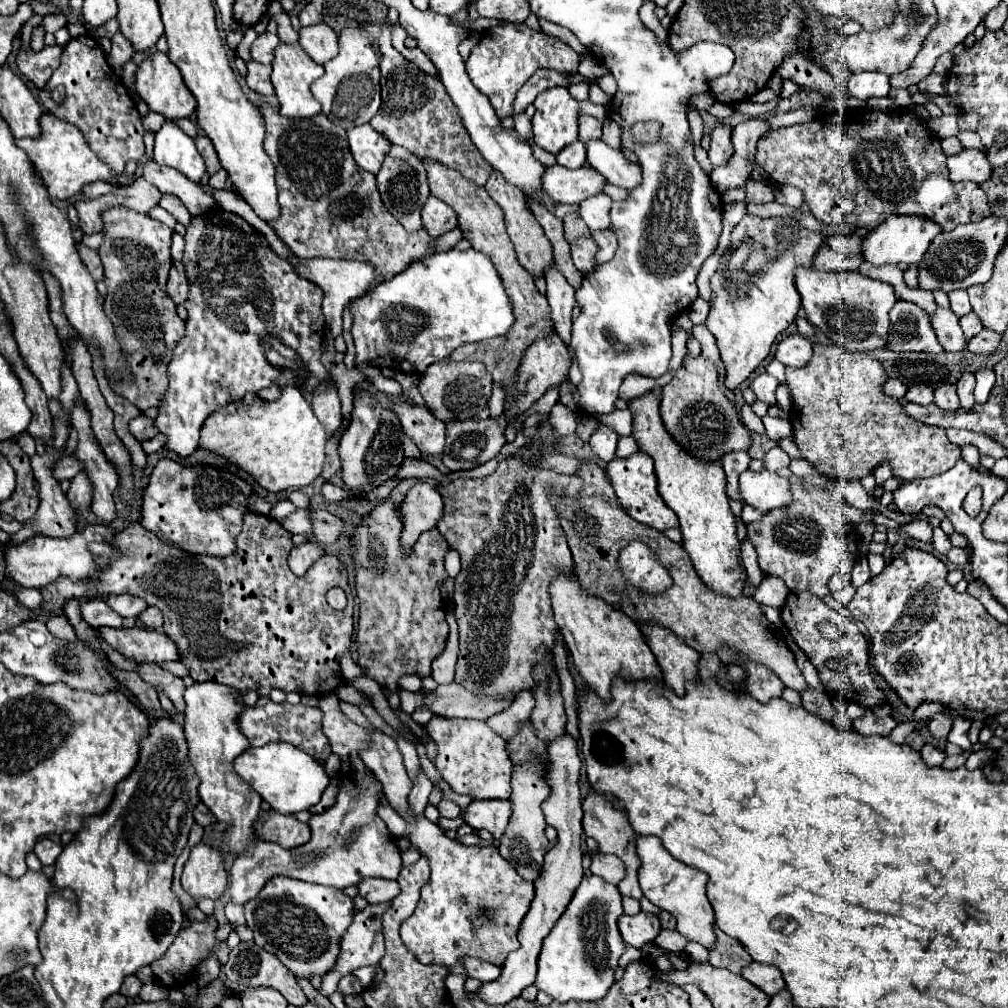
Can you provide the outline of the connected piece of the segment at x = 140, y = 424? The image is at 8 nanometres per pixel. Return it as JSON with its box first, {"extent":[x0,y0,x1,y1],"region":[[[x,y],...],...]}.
{"extent":[130,414,158,440],"region":[[[140,414],[136,416],[132,422],[130,422],[130,432],[140,440],[148,440],[148,438],[154,438],[158,434],[158,428],[154,426],[154,420],[148,418],[146,414]]]}

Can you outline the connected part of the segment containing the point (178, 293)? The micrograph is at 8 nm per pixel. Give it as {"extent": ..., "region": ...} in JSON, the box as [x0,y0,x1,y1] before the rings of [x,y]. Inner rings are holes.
{"extent":[168,262,188,304],"region":[[[174,262],[170,268],[170,278],[168,278],[168,294],[172,296],[172,300],[176,304],[184,304],[188,298],[188,278],[184,274],[184,264],[182,262]]]}

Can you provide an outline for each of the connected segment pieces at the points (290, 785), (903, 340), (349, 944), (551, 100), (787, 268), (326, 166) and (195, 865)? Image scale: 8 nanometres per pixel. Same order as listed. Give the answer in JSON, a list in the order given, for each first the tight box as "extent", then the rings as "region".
[{"extent":[234,742,330,816],"region":[[[268,742],[262,748],[248,748],[234,760],[234,766],[236,774],[240,774],[276,812],[290,816],[318,804],[322,792],[330,784],[326,766],[288,742]]]},{"extent":[888,300,942,354],"region":[[[898,300],[890,310],[888,350],[940,354],[942,346],[930,326],[930,316],[916,304]]]},{"extent":[318,904,390,997],"region":[[[370,904],[362,912],[356,912],[354,922],[346,930],[340,942],[340,956],[338,956],[334,968],[322,977],[321,988],[318,990],[323,996],[329,997],[336,989],[340,978],[350,974],[352,970],[366,966],[366,964],[378,964],[384,956],[384,940],[382,940],[382,914],[386,912],[390,904]]]},{"extent":[534,88,580,154],"region":[[[546,88],[536,96],[534,106],[534,142],[540,148],[558,154],[564,146],[578,140],[580,102],[570,96],[568,88]]]},{"extent":[706,214,826,390],"region":[[[746,214],[732,230],[730,246],[726,254],[720,258],[718,270],[710,278],[712,302],[710,314],[706,318],[706,326],[714,334],[720,348],[720,356],[726,364],[726,386],[730,390],[734,390],[740,382],[744,382],[750,376],[750,372],[768,356],[776,336],[794,322],[800,308],[800,294],[794,286],[794,270],[796,266],[814,264],[814,254],[818,252],[818,246],[822,246],[824,238],[826,236],[822,232],[808,230],[790,216],[760,218]]]},{"extent":[260,106,438,278],"region":[[[264,106],[260,114],[266,122],[264,146],[276,166],[282,208],[280,220],[270,222],[270,226],[300,258],[364,260],[372,262],[384,278],[392,278],[414,260],[434,252],[438,238],[432,238],[424,228],[408,232],[386,212],[374,174],[356,166],[344,128],[330,122],[326,114],[290,120],[280,116],[276,106]]]},{"extent":[182,844,226,898],"region":[[[198,844],[192,848],[190,858],[184,866],[182,874],[182,888],[192,898],[220,898],[226,890],[226,870],[218,850]]]}]

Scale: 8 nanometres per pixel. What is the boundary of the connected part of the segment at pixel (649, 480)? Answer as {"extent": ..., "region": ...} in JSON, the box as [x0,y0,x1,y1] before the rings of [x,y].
{"extent":[606,452,678,532],"region":[[[634,452],[628,458],[614,458],[612,462],[608,462],[606,474],[614,486],[614,492],[622,504],[622,508],[638,522],[648,524],[660,532],[664,532],[666,528],[678,526],[678,518],[676,514],[662,502],[658,490],[656,490],[656,476],[654,476],[654,466],[652,466],[652,458],[644,452]]]}

